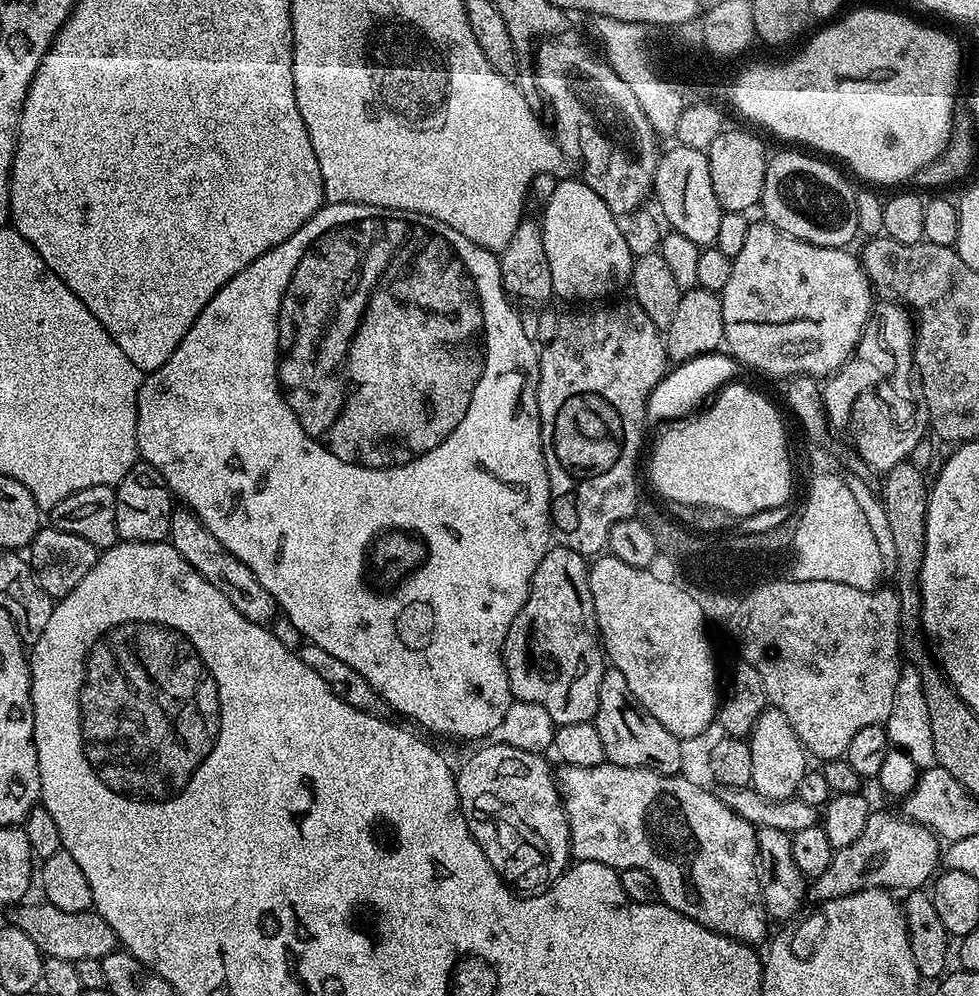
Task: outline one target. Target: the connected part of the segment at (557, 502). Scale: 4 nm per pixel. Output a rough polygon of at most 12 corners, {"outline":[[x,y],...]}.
{"outline":[[635,302],[539,349],[559,547],[638,512],[647,400],[670,369]]}

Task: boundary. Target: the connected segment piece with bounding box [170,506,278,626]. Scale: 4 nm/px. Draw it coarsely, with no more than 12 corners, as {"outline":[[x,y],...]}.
{"outline":[[189,508],[170,543],[242,618],[276,619],[274,594]]}

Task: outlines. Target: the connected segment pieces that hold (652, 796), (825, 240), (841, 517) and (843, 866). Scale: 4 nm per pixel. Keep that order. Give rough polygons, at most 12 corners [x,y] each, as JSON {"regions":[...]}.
{"regions":[[[607,762],[555,773],[572,856],[756,946],[757,829],[715,791]],[[772,152],[759,207],[799,240],[848,248],[855,187],[824,158]],[[829,450],[792,537],[796,581],[875,591],[886,561]],[[872,810],[858,842],[811,881],[823,902],[864,888],[920,890],[942,844]]]}

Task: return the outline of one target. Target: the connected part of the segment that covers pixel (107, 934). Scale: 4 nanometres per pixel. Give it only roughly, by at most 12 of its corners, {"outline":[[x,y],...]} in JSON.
{"outline":[[21,903],[10,920],[45,957],[100,961],[117,951],[96,911]]}

